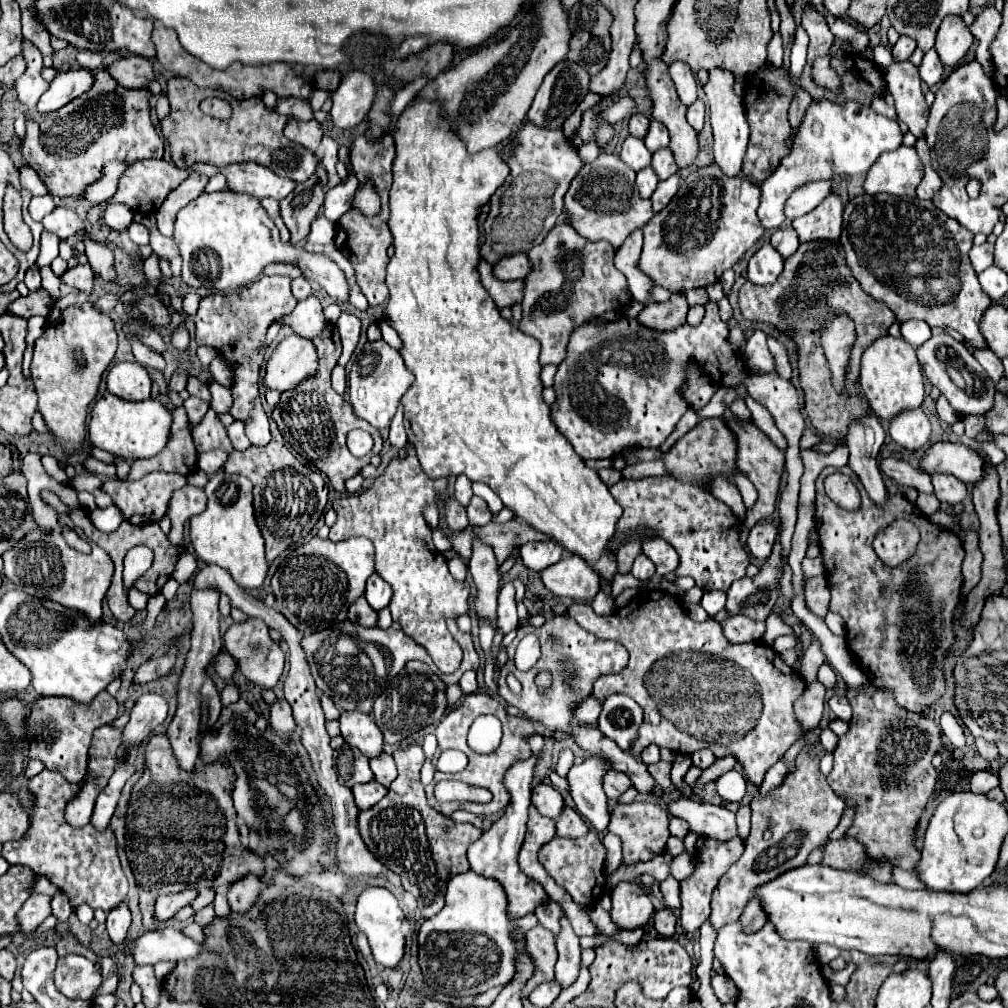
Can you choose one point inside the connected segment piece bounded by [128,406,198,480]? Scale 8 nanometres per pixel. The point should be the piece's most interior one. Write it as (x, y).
(180, 456)

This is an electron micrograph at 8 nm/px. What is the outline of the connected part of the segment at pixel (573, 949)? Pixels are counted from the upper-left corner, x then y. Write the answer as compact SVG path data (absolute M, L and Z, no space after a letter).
M564 916L560 920L560 934L556 936L556 948L558 948L558 962L556 962L556 980L562 984L562 988L570 986L578 978L580 970L580 940L574 934L568 918Z

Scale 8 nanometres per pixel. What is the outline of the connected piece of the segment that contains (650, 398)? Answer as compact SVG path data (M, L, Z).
M710 300L706 304L706 314L698 326L682 324L672 332L646 328L636 318L618 318L604 324L584 322L578 326L570 334L568 354L562 366L558 366L554 380L554 424L570 444L574 444L574 450L584 460L614 458L628 448L658 448L674 432L678 420L688 410L680 388L690 364L700 366L720 386L744 386L758 404L768 408L778 430L786 436L788 486L780 496L778 510L782 526L780 542L784 554L788 554L796 526L796 504L802 476L798 440L804 430L804 418L798 406L798 392L790 380L784 380L774 372L750 374L744 360L736 356L728 342L728 324L720 320L716 302Z

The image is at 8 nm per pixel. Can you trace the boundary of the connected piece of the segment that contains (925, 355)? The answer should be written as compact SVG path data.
M948 334L932 336L918 348L918 360L924 370L924 376L932 382L932 386L940 388L940 392L950 400L952 408L956 408L960 414L982 416L992 410L994 394L996 394L994 382L988 378L986 370L978 364L978 360L972 356L972 352L966 350L966 346L962 342L954 340Z

